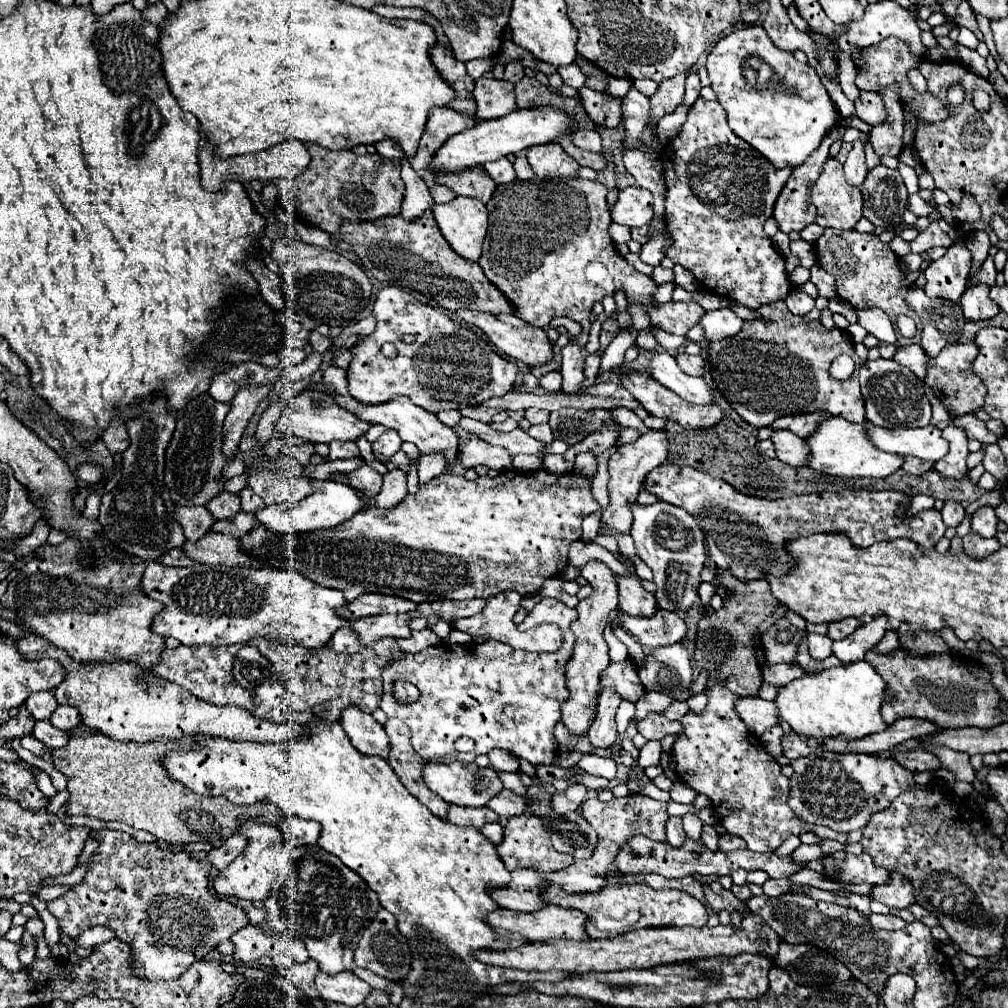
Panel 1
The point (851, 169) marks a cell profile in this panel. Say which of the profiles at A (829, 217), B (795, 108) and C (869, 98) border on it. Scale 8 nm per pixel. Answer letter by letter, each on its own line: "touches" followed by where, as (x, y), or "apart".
A: touches (846, 180)
B: apart
C: apart

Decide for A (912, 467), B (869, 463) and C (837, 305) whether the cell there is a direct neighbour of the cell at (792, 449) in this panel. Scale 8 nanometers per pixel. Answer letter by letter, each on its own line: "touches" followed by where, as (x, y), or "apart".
A: apart
B: touches (808, 451)
C: apart

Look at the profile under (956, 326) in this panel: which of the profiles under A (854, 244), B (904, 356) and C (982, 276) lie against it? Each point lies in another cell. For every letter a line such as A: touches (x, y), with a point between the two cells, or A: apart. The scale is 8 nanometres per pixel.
A: touches (911, 307)
B: touches (924, 351)
C: apart

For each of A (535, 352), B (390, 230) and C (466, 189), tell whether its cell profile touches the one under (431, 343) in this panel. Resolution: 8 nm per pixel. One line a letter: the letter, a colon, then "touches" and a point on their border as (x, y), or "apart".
A: touches (470, 328)
B: touches (419, 299)
C: apart

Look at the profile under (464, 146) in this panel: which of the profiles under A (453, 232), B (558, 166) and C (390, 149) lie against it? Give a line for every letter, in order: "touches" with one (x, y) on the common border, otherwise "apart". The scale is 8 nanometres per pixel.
A: apart
B: touches (541, 143)
C: apart

